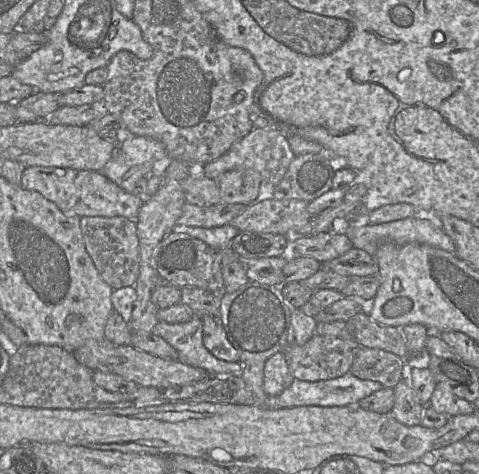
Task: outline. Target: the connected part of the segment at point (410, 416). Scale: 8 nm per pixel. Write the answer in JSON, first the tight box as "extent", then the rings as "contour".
{"extent":[391,378,425,426],"contour":[[[406,378],[399,381],[394,391],[394,406],[391,411],[394,418],[406,426],[421,424],[425,406],[418,400]]]}

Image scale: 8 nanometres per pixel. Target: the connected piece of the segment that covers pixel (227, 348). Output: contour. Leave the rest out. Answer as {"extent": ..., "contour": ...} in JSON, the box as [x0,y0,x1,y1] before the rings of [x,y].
{"extent":[203,312,240,362],"contour":[[[219,312],[203,319],[203,344],[216,358],[226,362],[240,362],[240,354],[229,342]]]}

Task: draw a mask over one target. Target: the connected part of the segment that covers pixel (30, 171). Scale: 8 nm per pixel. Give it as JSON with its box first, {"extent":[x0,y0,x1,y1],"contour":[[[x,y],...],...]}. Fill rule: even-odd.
{"extent":[21,167,144,220],"contour":[[[26,167],[22,173],[21,187],[37,191],[56,204],[65,215],[123,216],[135,220],[144,199],[136,193],[126,192],[100,171],[77,170],[63,167]]]}

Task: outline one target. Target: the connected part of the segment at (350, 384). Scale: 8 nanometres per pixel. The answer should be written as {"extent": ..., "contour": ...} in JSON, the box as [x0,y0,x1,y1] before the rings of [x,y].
{"extent":[265,371,383,409],"contour":[[[348,371],[343,376],[322,381],[302,381],[295,379],[293,383],[277,396],[268,396],[265,407],[268,409],[283,409],[297,406],[337,407],[358,403],[361,399],[380,390],[383,386],[376,381],[362,380]]]}

